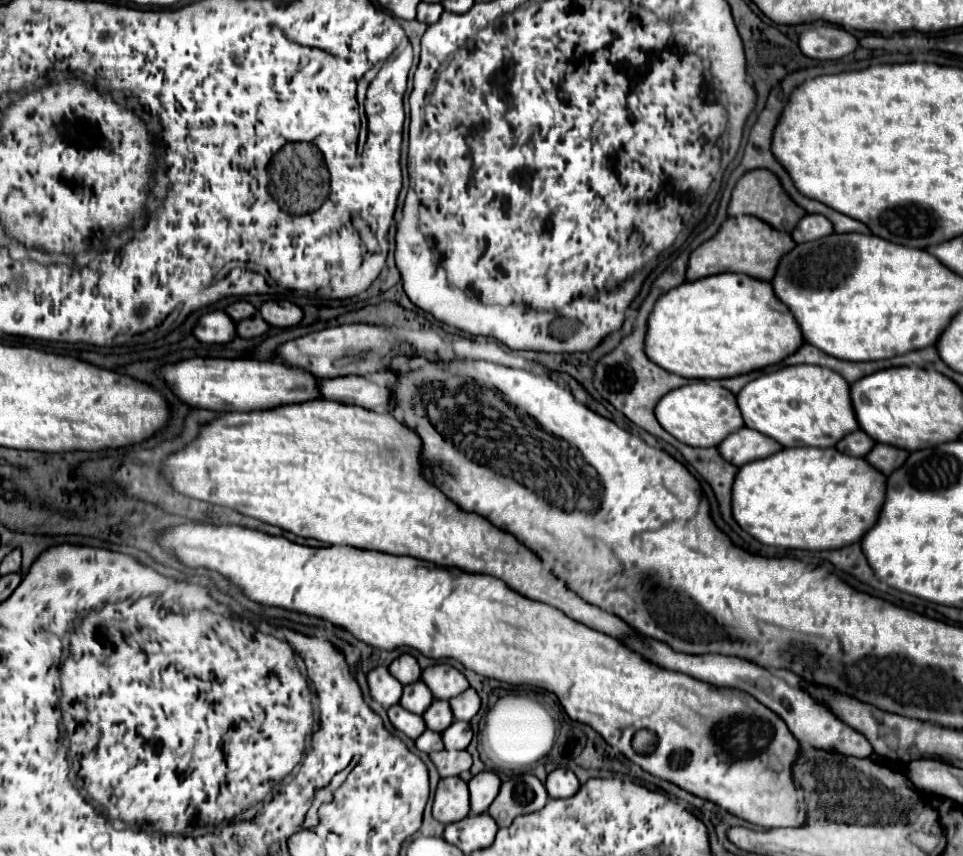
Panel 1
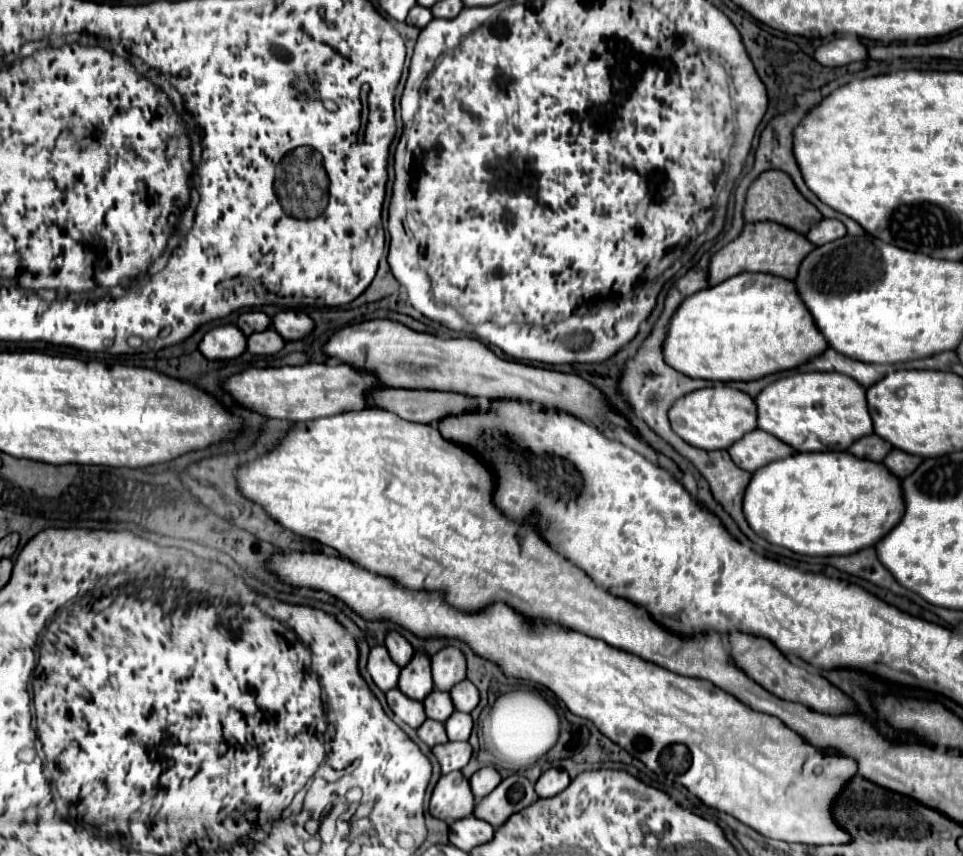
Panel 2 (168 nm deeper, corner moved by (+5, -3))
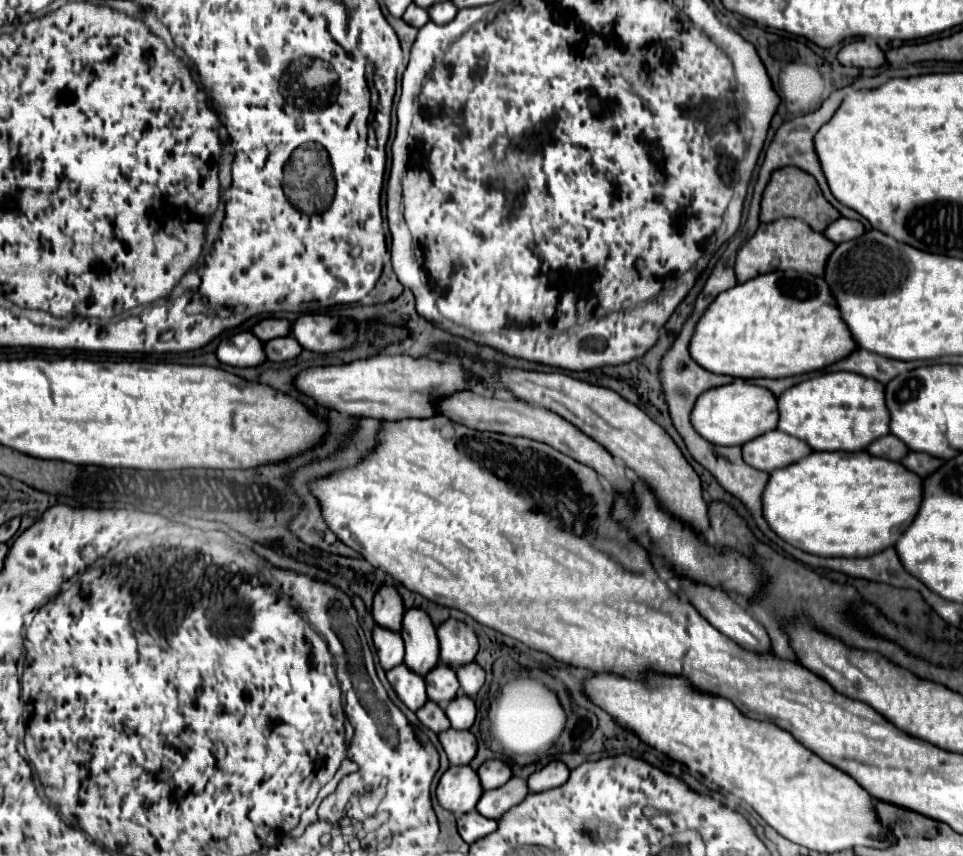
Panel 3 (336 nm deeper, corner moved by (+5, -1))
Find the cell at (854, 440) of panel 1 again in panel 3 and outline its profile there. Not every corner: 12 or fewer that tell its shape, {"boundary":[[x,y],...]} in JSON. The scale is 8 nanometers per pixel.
{"boundary":[[897,436],[875,440],[867,452],[899,462],[909,454]]}

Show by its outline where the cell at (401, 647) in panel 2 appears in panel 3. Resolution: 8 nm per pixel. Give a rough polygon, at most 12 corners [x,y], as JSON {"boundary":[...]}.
{"boundary":[[383,582],[373,598],[379,626],[401,630],[403,598]]}

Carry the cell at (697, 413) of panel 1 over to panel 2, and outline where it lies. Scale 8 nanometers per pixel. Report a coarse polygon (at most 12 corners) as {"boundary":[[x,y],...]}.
{"boundary":[[693,390],[667,412],[673,432],[701,450],[729,448],[755,430],[751,396]]}

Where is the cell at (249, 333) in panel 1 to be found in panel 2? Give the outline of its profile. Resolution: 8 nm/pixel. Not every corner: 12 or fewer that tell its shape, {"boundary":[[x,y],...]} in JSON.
{"boundary":[[273,328],[247,338],[251,354],[275,354],[285,340]]}

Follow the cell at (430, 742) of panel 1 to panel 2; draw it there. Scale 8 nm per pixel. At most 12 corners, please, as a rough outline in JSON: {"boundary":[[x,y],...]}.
{"boundary":[[425,720],[417,730],[429,746],[445,744],[447,734],[441,722]]}

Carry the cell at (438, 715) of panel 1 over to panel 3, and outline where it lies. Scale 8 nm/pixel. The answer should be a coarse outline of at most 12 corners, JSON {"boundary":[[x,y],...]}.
{"boundary":[[439,662],[425,676],[427,696],[447,706],[459,692],[453,666]]}

